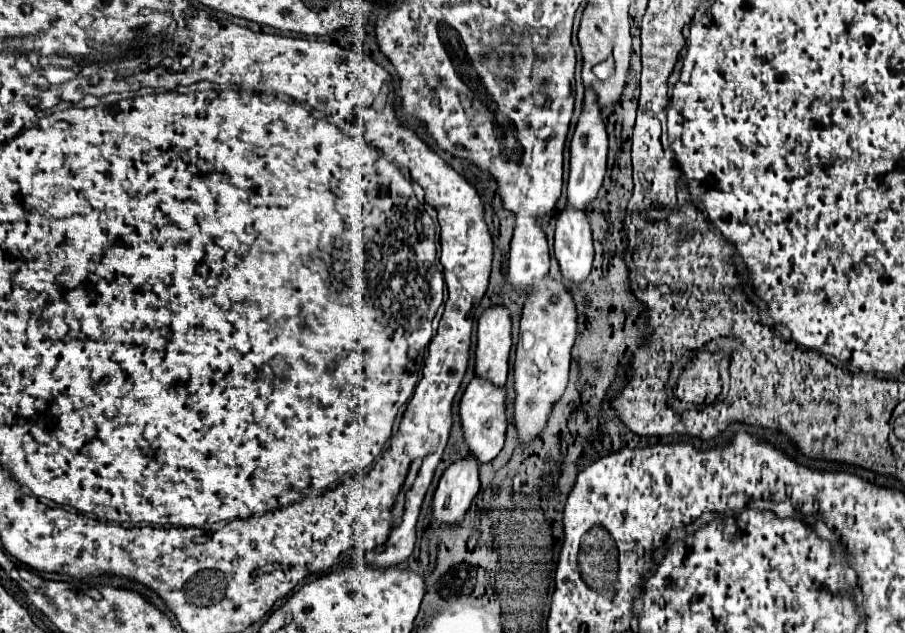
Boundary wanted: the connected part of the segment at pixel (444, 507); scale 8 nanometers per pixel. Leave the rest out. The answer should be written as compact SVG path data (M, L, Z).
M471 455L447 467L433 497L431 513L437 521L453 527L465 517L475 493L479 493L479 461Z

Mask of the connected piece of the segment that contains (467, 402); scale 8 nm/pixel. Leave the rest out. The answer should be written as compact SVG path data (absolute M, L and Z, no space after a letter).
M475 377L465 393L463 399L459 403L459 415L461 415L461 423L463 423L463 435L465 435L465 443L469 447L469 451L481 461L481 463L489 463L493 457L497 457L497 453L503 449L505 443L505 431L507 431L507 413L505 413L505 399L507 399L507 391L505 387L493 385L487 379Z

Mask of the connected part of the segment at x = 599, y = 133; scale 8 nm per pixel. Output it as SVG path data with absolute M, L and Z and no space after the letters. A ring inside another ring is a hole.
M585 89L585 101L583 101L583 111L577 121L573 139L571 139L571 173L569 173L569 183L567 183L567 193L569 193L569 205L587 209L591 201L597 197L599 187L603 183L607 169L607 131L605 131L605 121L601 117L601 107L597 101L597 93L593 89Z

